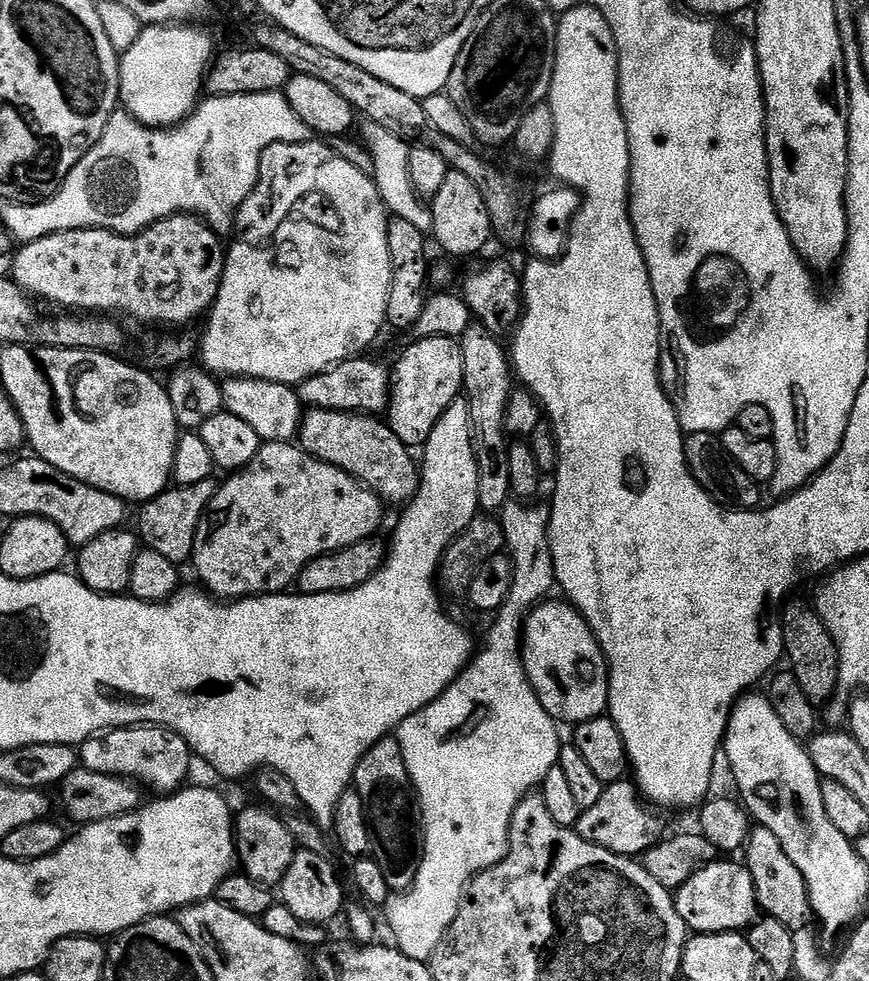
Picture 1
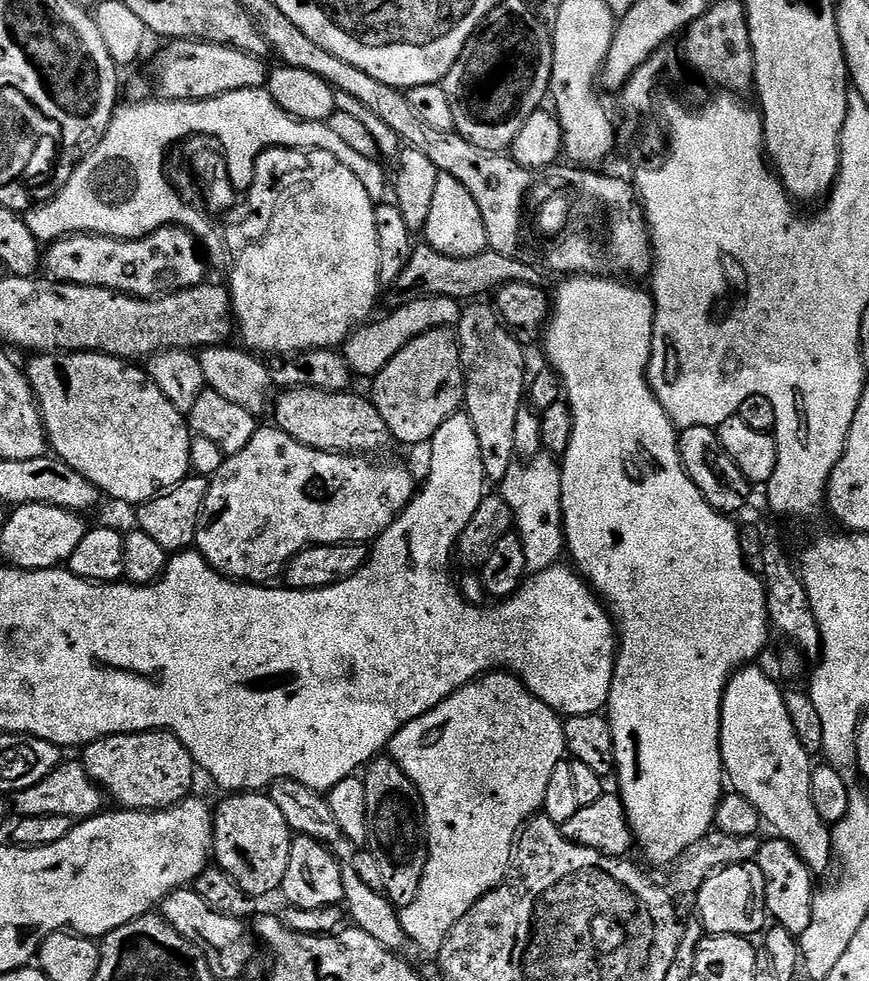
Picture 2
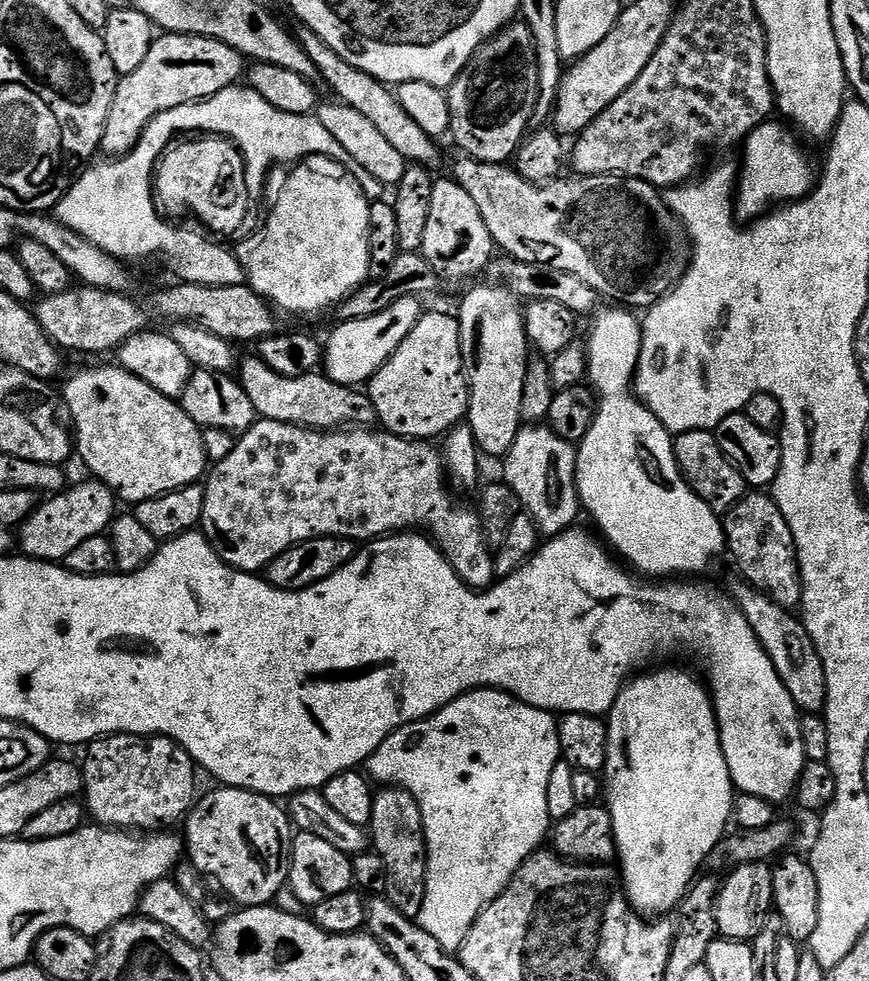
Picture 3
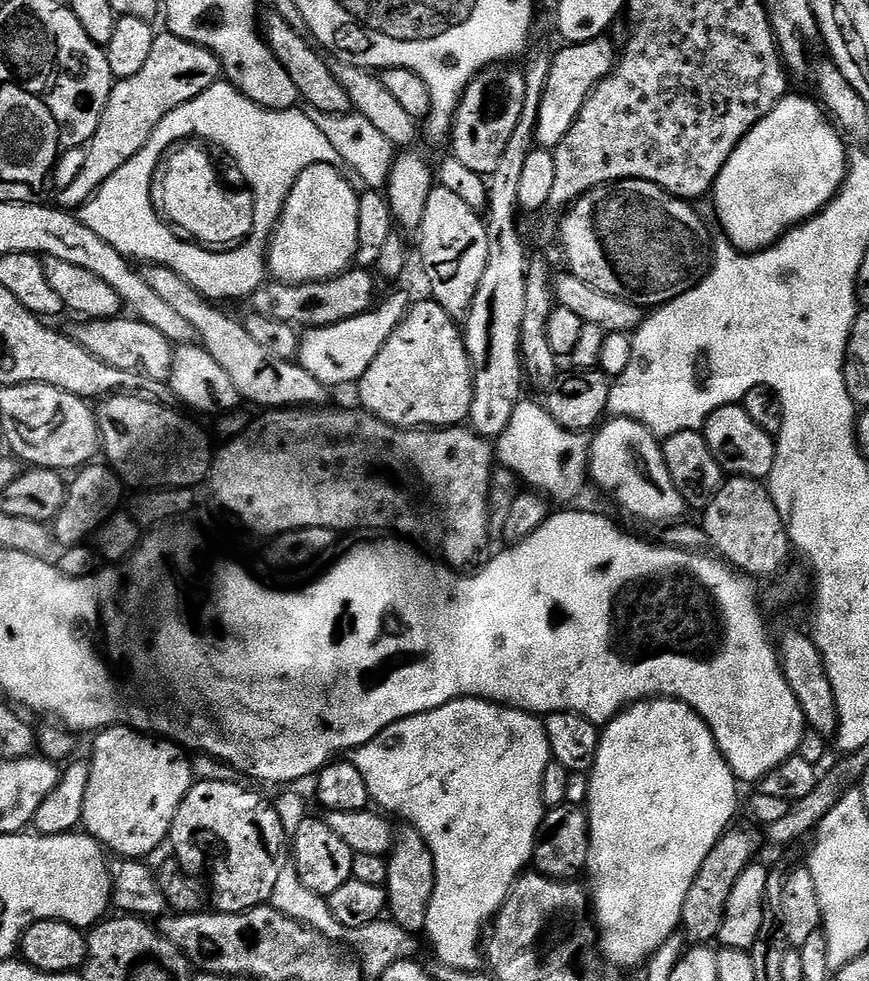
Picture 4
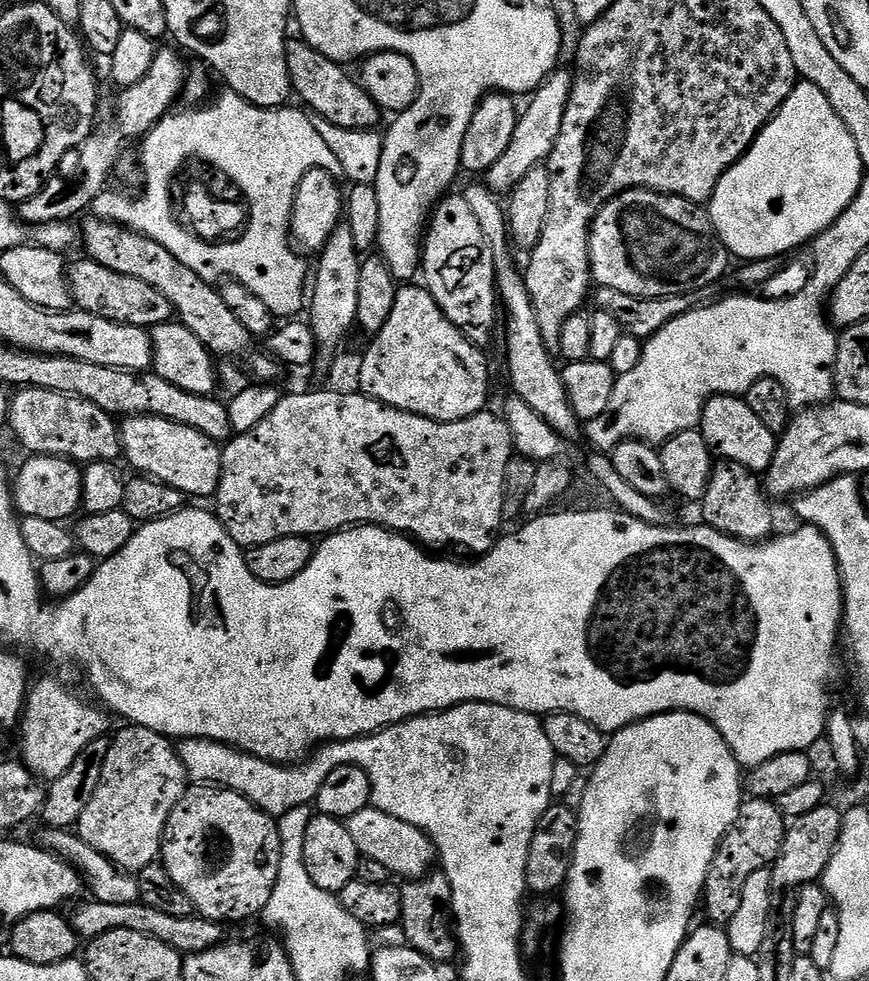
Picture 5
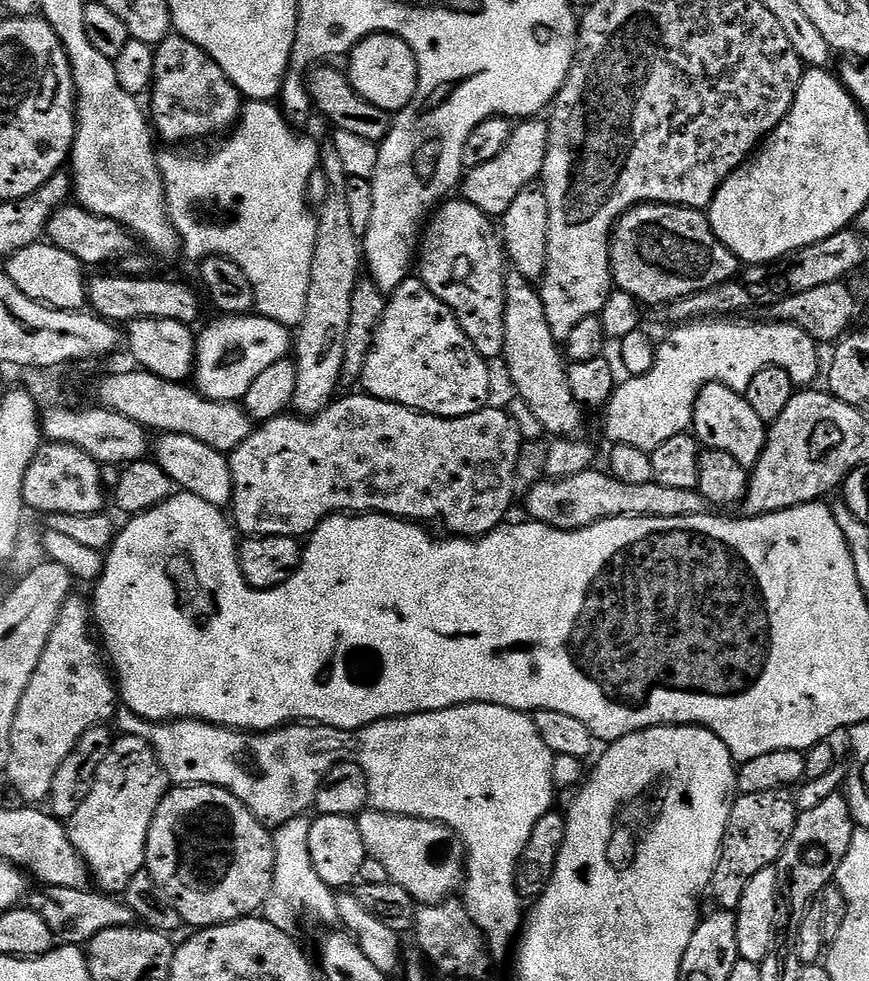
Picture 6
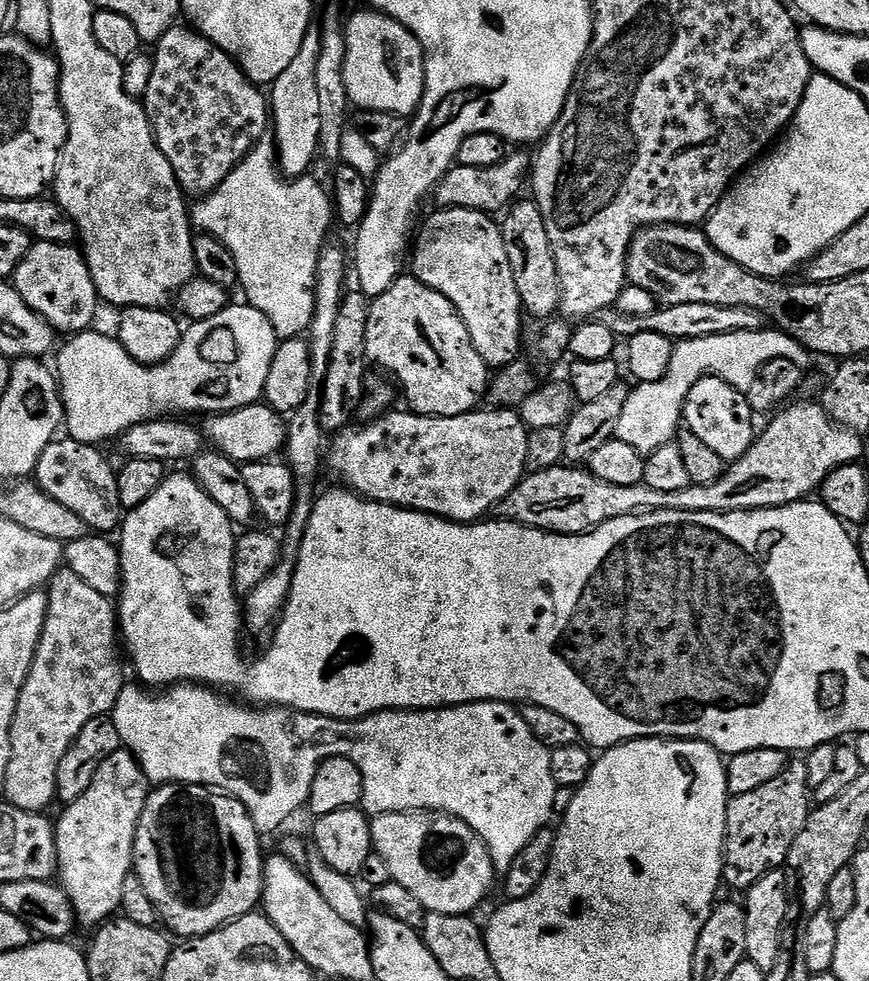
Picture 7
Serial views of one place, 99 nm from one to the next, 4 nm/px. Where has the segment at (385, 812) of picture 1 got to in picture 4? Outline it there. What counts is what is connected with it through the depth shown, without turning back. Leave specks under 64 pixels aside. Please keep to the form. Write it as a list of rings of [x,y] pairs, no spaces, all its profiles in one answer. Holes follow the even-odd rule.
[[[411,826],[397,831],[394,836],[391,852],[387,853],[388,862],[388,912],[390,919],[402,930],[410,934],[424,932],[426,926],[426,914],[430,906],[430,898],[434,894],[436,885],[436,871],[434,870],[434,858],[430,854],[430,846],[418,834],[418,830]]]

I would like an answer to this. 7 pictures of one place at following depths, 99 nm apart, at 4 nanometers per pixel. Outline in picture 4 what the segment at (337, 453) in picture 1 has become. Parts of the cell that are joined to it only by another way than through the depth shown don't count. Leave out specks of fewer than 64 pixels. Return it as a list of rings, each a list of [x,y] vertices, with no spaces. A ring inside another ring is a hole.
[[[161,264],[147,265],[143,269],[142,275],[150,286],[150,290],[155,290],[165,302],[170,302],[173,310],[183,320],[190,322],[190,326],[194,326],[200,347],[206,350],[206,354],[210,354],[210,358],[214,358],[214,362],[218,362],[218,366],[222,366],[222,370],[226,370],[226,375],[229,376],[230,382],[234,382],[234,390],[238,390],[240,397],[247,403],[249,400],[250,403],[257,404],[260,410],[296,410],[301,406],[323,405],[320,403],[324,400],[326,389],[322,382],[318,382],[318,378],[314,378],[314,374],[308,373],[299,362],[274,358],[274,354],[268,353],[244,329],[243,323],[239,319],[235,320],[234,317],[227,316],[220,309],[223,307],[217,306],[213,301],[207,300],[201,292],[194,290],[194,286],[190,286],[190,282],[186,282],[186,278],[174,274],[174,270],[170,270]]]

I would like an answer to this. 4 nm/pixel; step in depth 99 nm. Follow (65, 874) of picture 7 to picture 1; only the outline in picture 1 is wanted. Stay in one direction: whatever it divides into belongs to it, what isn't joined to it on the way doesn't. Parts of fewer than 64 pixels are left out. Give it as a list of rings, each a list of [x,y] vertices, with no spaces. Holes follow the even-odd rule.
[[[133,726],[113,728],[85,740],[78,748],[78,760],[83,767],[135,780],[145,789],[153,788],[156,794],[171,794],[185,787],[188,767],[194,761],[194,753],[182,737],[171,728],[159,726]]]

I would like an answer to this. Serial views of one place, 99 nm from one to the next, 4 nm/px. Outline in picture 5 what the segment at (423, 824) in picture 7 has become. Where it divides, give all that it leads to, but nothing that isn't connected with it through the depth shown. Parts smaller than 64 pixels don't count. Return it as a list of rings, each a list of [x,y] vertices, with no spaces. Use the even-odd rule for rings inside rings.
[[[371,806],[358,810],[358,814],[351,816],[346,823],[350,838],[354,838],[354,846],[358,846],[363,859],[386,866],[393,877],[404,876],[405,881],[419,880],[421,876],[429,875],[437,855],[431,840],[422,830]]]

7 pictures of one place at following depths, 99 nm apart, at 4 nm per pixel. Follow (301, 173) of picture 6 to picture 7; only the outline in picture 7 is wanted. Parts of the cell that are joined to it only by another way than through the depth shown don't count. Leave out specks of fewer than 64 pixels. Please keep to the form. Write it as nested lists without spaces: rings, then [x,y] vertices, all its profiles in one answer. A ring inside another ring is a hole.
[[[265,138],[255,144],[220,186],[209,196],[197,199],[190,208],[193,225],[201,233],[218,238],[228,247],[230,254],[234,254],[240,275],[239,287],[248,291],[247,303],[270,318],[280,338],[303,337],[312,324],[318,258],[329,239],[328,231],[334,225],[334,205],[329,189],[310,177],[305,174],[293,180],[285,178],[280,171],[276,145]]]

